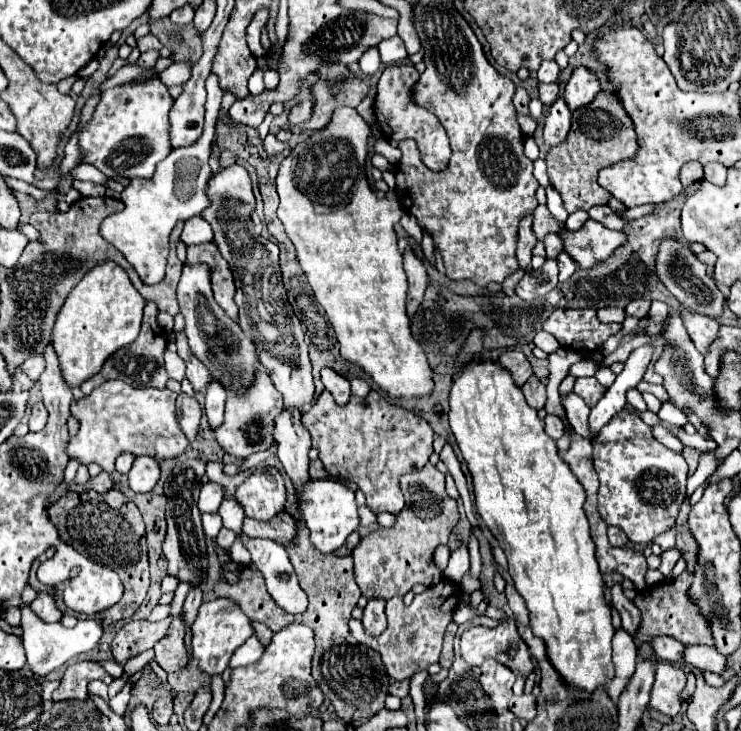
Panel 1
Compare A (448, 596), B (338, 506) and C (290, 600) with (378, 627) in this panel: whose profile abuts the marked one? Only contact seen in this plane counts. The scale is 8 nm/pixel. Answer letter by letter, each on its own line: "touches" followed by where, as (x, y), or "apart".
A: touches (382, 631)
B: apart
C: apart

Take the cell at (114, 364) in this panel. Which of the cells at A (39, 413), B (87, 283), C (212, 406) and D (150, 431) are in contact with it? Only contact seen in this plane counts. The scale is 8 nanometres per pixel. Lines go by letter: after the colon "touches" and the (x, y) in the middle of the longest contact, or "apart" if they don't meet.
A: apart
B: touches (120, 347)
C: apart
D: touches (126, 382)

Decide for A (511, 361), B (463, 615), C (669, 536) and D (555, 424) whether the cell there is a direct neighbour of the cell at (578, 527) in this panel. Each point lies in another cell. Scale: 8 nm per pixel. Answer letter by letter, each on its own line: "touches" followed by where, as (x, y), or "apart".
A: touches (509, 373)
B: apart
C: apart
D: touches (547, 433)

